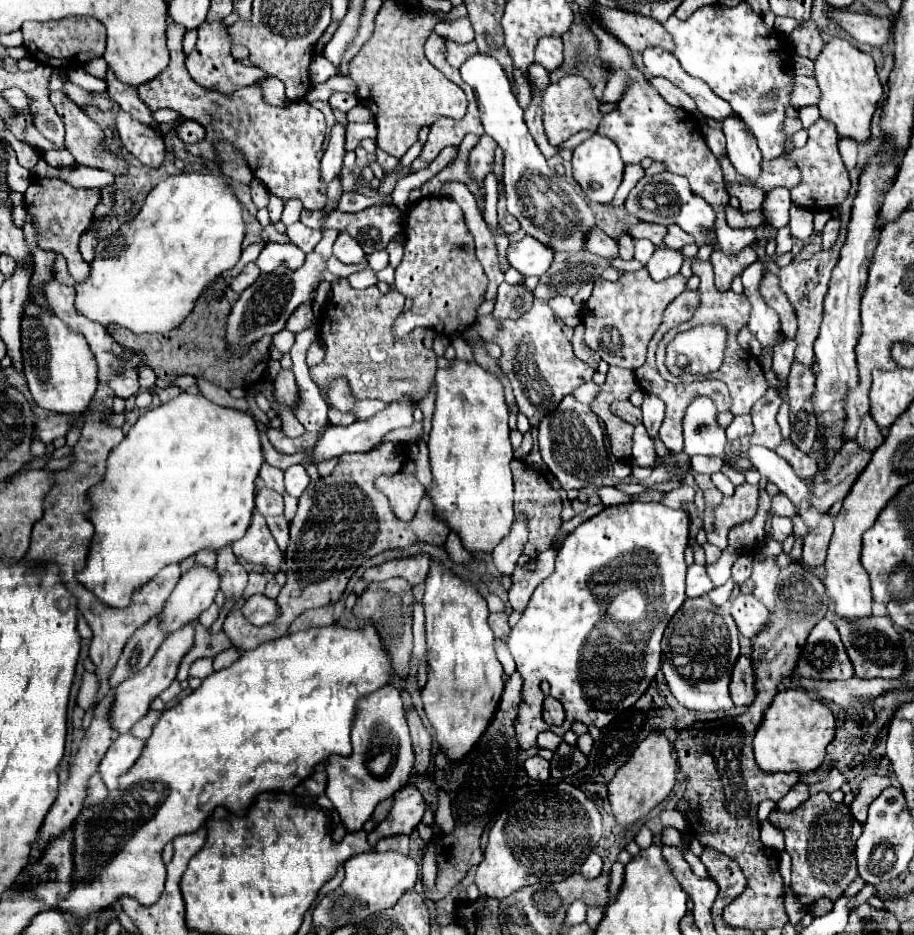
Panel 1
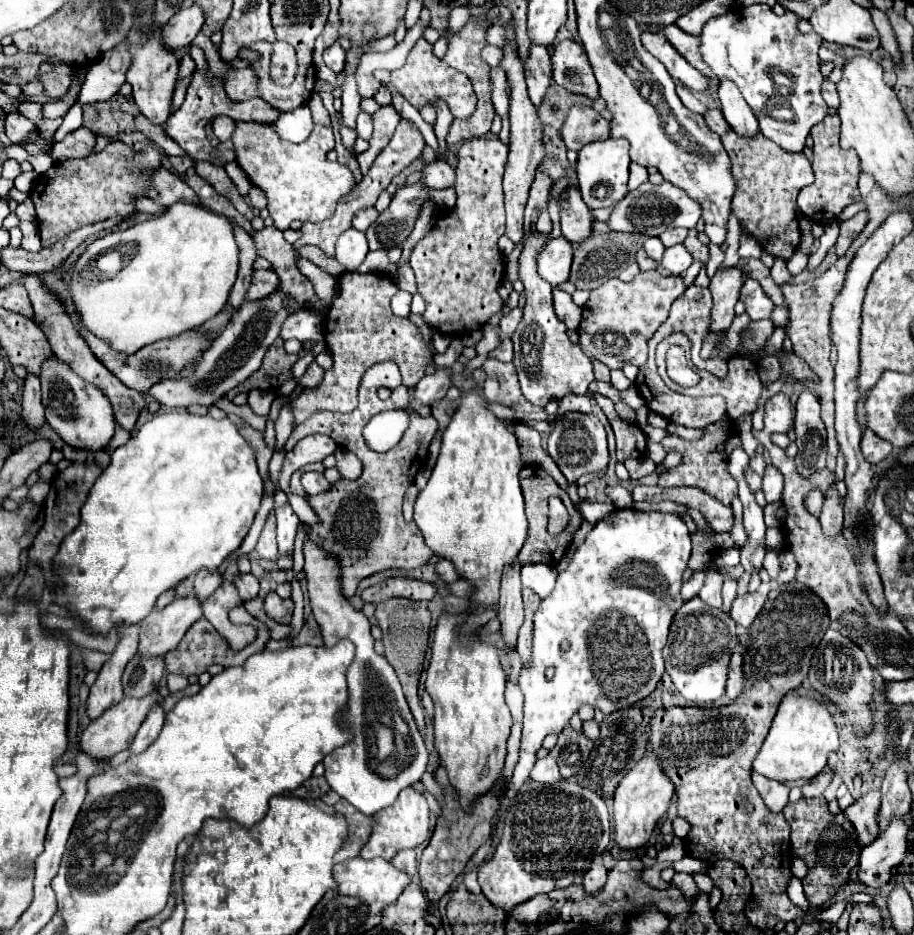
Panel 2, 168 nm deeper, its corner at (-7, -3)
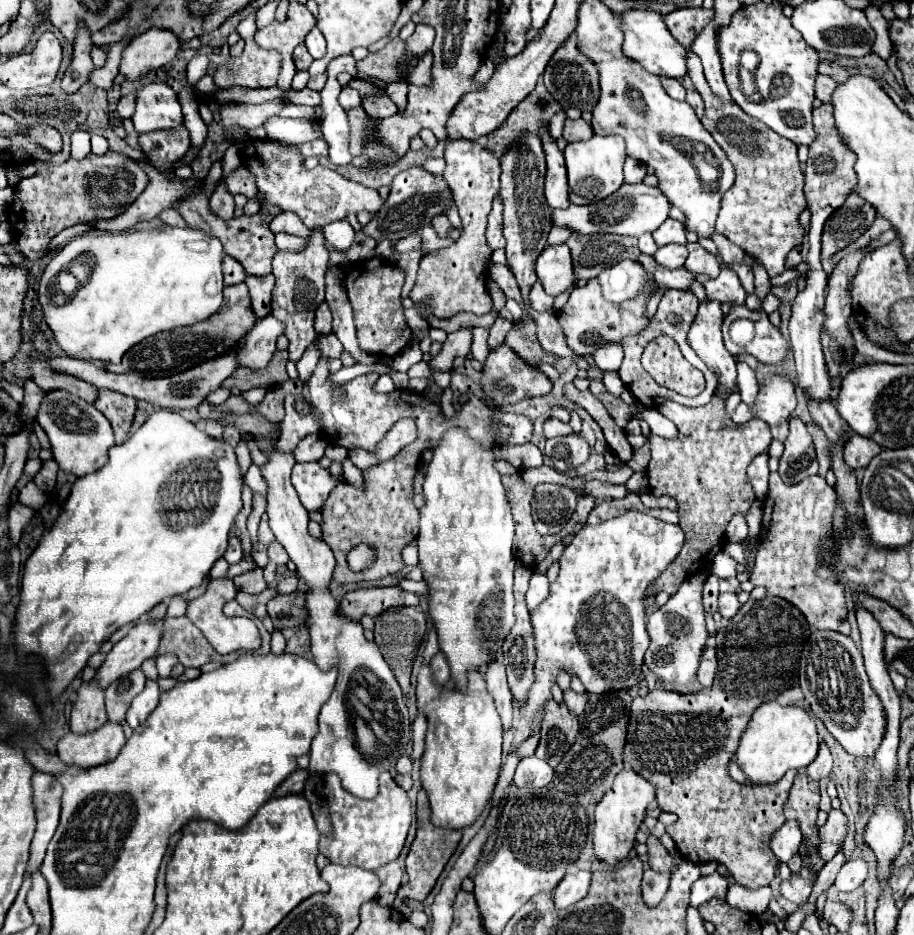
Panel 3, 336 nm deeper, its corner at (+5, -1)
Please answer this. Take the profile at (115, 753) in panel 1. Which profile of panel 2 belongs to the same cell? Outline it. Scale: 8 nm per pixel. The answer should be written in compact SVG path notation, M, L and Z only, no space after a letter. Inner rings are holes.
M158 702L156 706L152 706L152 710L148 712L146 720L144 720L142 726L140 726L140 730L138 730L138 734L136 734L136 738L134 738L132 746L130 746L130 752L132 752L132 754L144 752L144 750L156 740L156 736L158 736L160 730L162 730L164 718L166 718L164 708L162 708L162 704Z

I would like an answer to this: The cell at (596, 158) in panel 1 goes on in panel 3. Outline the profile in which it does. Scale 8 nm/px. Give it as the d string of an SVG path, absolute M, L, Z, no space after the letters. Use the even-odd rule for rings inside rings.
M592 136L584 142L572 142L564 150L566 168L568 168L568 184L570 184L570 202L576 206L586 206L604 200L616 188L624 184L622 164L626 160L624 138L622 136Z

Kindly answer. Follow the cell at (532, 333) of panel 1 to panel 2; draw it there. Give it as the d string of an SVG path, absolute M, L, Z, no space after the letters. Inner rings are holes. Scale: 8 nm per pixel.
M532 228L524 232L522 254L520 254L520 280L524 284L526 306L524 306L524 316L512 336L514 366L520 378L522 394L526 396L528 402L542 408L550 402L550 398L562 398L570 390L578 394L586 394L588 384L594 380L592 360L580 350L580 346L574 346L568 340L566 326L554 314L552 286L546 280L542 280L538 274L536 258L548 238L550 238L548 232L538 232Z

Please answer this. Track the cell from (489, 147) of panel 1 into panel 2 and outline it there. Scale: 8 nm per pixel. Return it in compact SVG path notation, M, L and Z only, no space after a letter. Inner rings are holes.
M472 138L462 142L454 182L454 188L460 188L456 206L438 218L432 232L418 242L410 256L418 294L426 302L424 320L446 336L462 336L478 330L502 308L498 286L504 278L506 258L498 248L498 238L504 234L502 176L506 156L508 146L498 138Z

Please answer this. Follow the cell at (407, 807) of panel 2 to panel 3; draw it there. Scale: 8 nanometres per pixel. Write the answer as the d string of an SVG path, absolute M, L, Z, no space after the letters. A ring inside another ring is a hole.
M382 772L380 792L374 800L352 798L352 794L340 788L340 780L336 780L336 776L324 778L322 798L330 808L330 818L334 824L332 836L322 836L322 842L320 842L320 852L330 862L376 870L398 858L400 850L404 848L414 814L412 814L412 804L408 800L408 794L392 780L388 772Z

